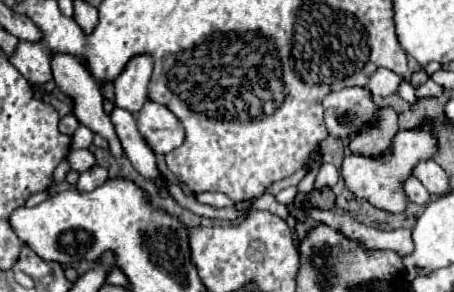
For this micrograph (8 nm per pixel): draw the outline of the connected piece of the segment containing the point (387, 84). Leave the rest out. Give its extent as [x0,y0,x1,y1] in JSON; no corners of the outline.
[368,68,402,98]

